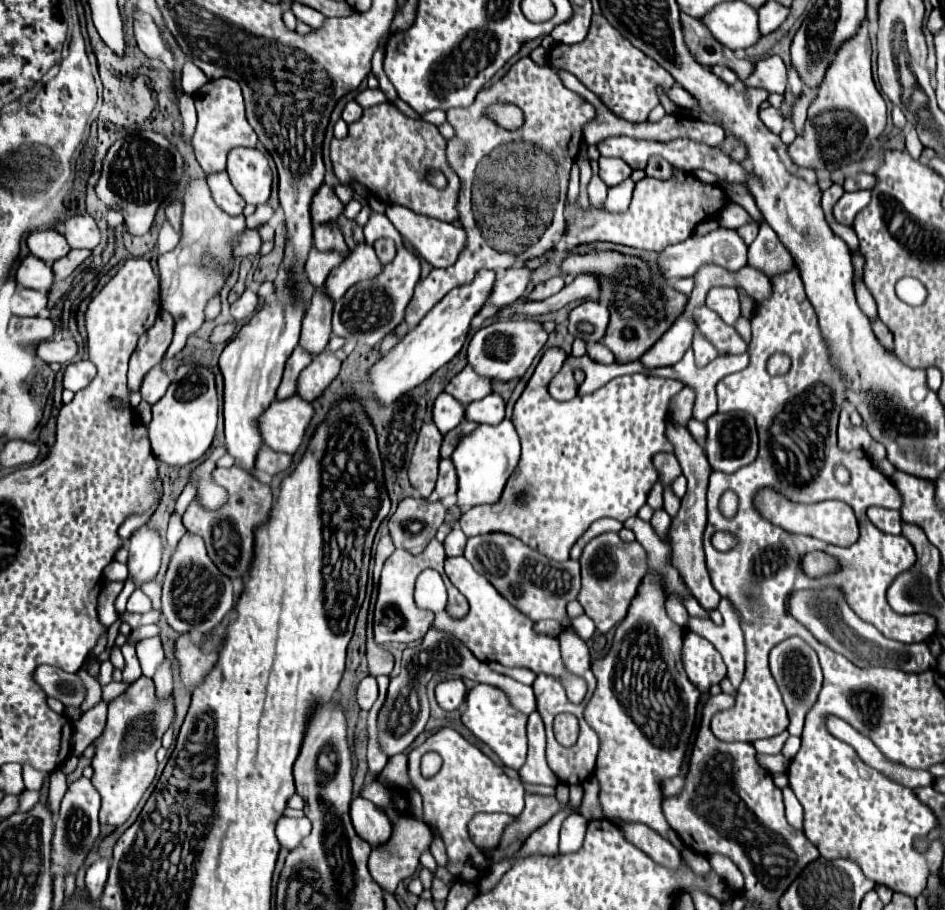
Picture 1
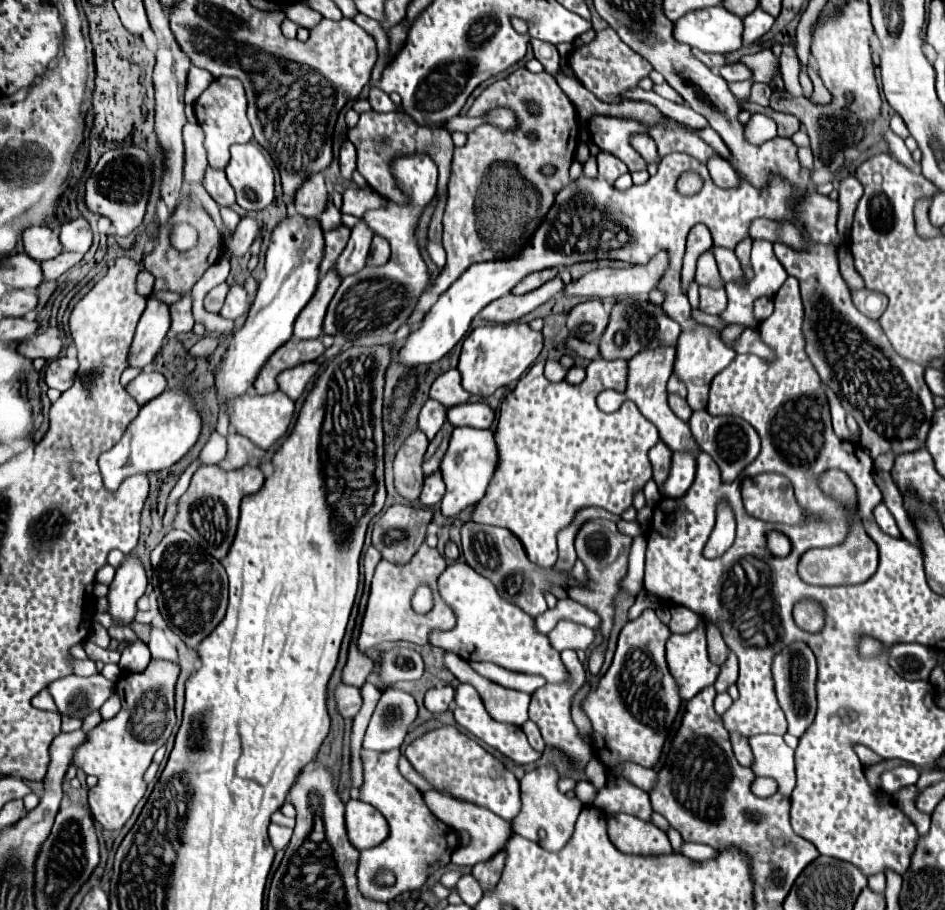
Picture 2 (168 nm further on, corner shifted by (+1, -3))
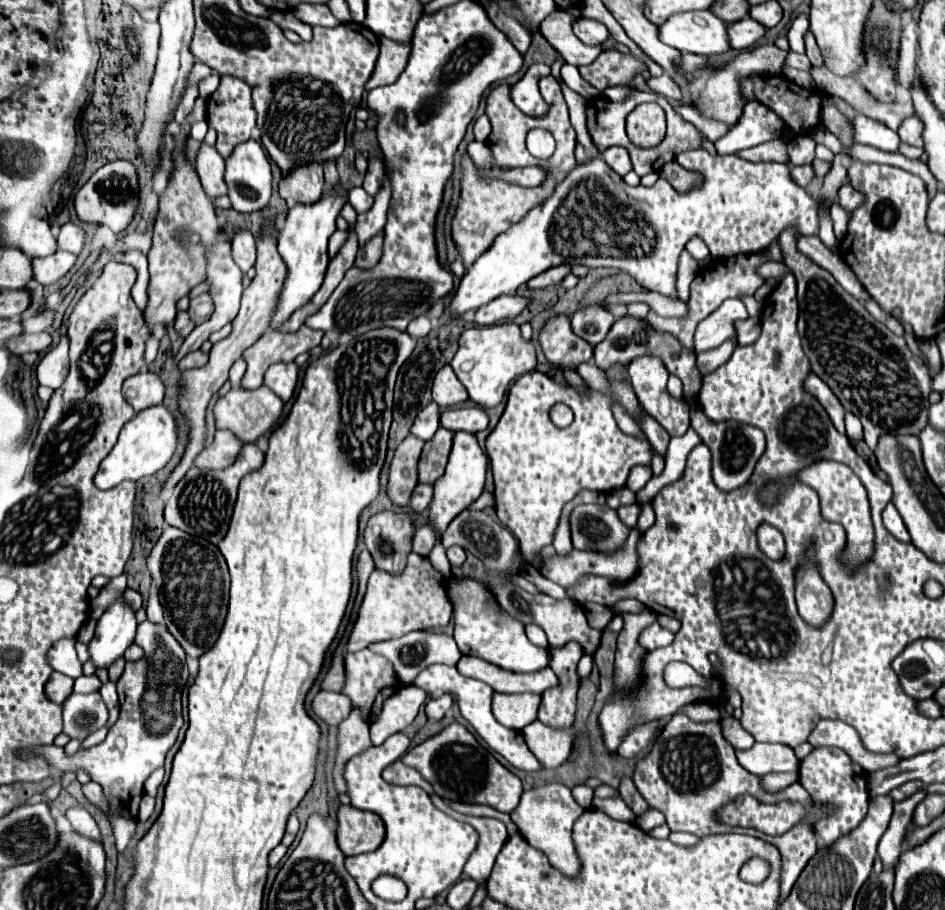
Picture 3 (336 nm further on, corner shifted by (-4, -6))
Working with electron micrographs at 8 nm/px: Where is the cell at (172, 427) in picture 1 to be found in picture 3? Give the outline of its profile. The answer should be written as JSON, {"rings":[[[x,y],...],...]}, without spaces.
{"rings":[[[152,406],[138,412],[128,424],[124,424],[120,438],[112,452],[102,460],[100,472],[94,482],[100,490],[110,490],[124,480],[140,480],[142,476],[152,476],[162,470],[174,456],[178,446],[178,424],[166,406]]]}

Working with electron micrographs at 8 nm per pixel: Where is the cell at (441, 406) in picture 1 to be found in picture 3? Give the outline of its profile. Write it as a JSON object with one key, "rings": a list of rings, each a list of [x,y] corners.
{"rings":[[[432,402],[416,416],[414,426],[412,426],[412,434],[422,440],[432,440],[438,428],[440,428],[440,408]]]}

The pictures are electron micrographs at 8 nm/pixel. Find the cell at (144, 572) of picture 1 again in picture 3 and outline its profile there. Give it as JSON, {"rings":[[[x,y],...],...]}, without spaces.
{"rings":[[[124,594],[106,608],[98,620],[94,636],[96,638],[88,644],[88,650],[96,668],[108,668],[134,642],[136,612]]]}

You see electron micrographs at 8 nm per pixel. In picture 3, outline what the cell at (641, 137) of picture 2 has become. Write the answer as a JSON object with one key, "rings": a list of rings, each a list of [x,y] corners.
{"rings":[[[638,104],[626,118],[626,132],[634,146],[656,148],[666,134],[664,110],[658,104]]]}

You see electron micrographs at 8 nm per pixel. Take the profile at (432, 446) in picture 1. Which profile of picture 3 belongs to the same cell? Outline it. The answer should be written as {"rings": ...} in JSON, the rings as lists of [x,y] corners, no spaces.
{"rings":[[[406,436],[406,440],[396,448],[390,480],[388,480],[388,496],[398,506],[408,506],[412,492],[418,484],[418,458],[422,454],[424,440],[416,436]]]}

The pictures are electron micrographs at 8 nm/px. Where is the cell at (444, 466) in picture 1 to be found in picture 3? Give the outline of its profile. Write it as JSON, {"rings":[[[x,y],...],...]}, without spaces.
{"rings":[[[418,484],[414,494],[412,494],[410,506],[412,506],[412,510],[422,512],[422,510],[426,510],[430,506],[432,498],[434,498],[434,484]]]}

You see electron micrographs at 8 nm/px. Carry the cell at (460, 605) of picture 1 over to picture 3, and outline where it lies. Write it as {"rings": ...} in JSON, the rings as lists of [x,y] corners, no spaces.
{"rings":[[[412,552],[408,566],[402,574],[388,574],[374,570],[368,580],[368,592],[358,612],[352,636],[348,640],[348,652],[358,652],[374,642],[400,638],[414,630],[438,630],[448,626],[452,618],[452,604],[446,596],[444,576],[430,564],[428,558]]]}

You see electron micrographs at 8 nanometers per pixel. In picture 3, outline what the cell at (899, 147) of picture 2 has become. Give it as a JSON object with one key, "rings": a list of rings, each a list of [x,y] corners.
{"rings":[[[860,114],[852,120],[852,126],[854,126],[854,142],[868,144],[884,152],[898,152],[900,148],[898,134],[888,126],[884,126],[882,122]]]}

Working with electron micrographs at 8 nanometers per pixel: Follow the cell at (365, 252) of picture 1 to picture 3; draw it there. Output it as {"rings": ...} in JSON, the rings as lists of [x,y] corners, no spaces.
{"rings":[[[386,178],[382,190],[376,194],[376,202],[374,202],[372,210],[360,214],[358,220],[356,220],[354,230],[356,230],[356,238],[358,238],[360,246],[364,246],[372,236],[382,232],[382,228],[386,224],[388,204],[390,204],[390,184],[388,184],[388,178]]]}

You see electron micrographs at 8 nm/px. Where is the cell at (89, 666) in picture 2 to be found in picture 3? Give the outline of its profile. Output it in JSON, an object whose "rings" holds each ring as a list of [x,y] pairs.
{"rings":[[[60,640],[60,644],[54,644],[52,652],[48,652],[48,660],[52,662],[52,668],[60,674],[66,674],[70,678],[82,676],[82,662],[76,656],[74,640]]]}

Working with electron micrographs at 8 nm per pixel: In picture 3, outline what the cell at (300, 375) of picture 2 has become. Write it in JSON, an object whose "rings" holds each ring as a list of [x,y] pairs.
{"rings":[[[272,364],[264,376],[264,386],[268,386],[276,396],[280,396],[284,402],[288,402],[294,396],[296,384],[298,384],[298,372],[300,368],[292,364]]]}

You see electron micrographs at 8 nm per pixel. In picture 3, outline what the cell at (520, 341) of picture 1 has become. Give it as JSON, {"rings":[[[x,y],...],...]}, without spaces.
{"rings":[[[514,322],[498,326],[480,326],[464,330],[460,336],[460,348],[450,362],[458,380],[466,386],[470,398],[484,408],[500,404],[510,382],[536,368],[536,348],[530,340],[524,340],[520,326]]]}

